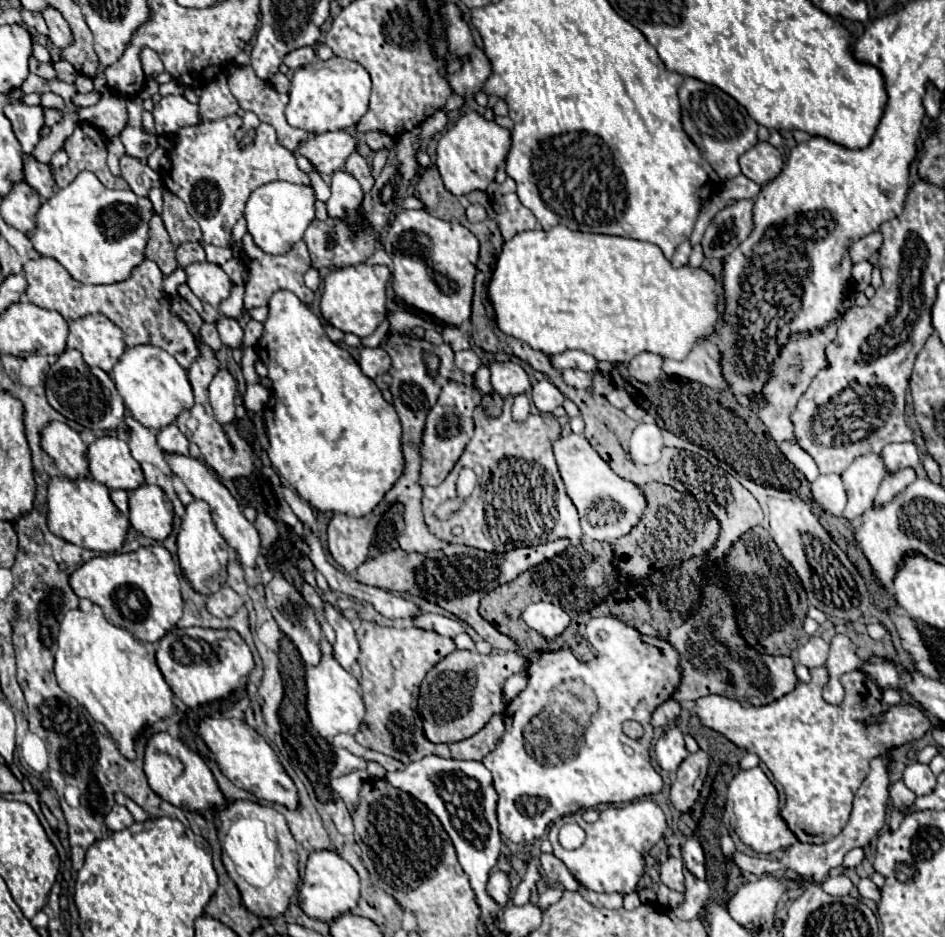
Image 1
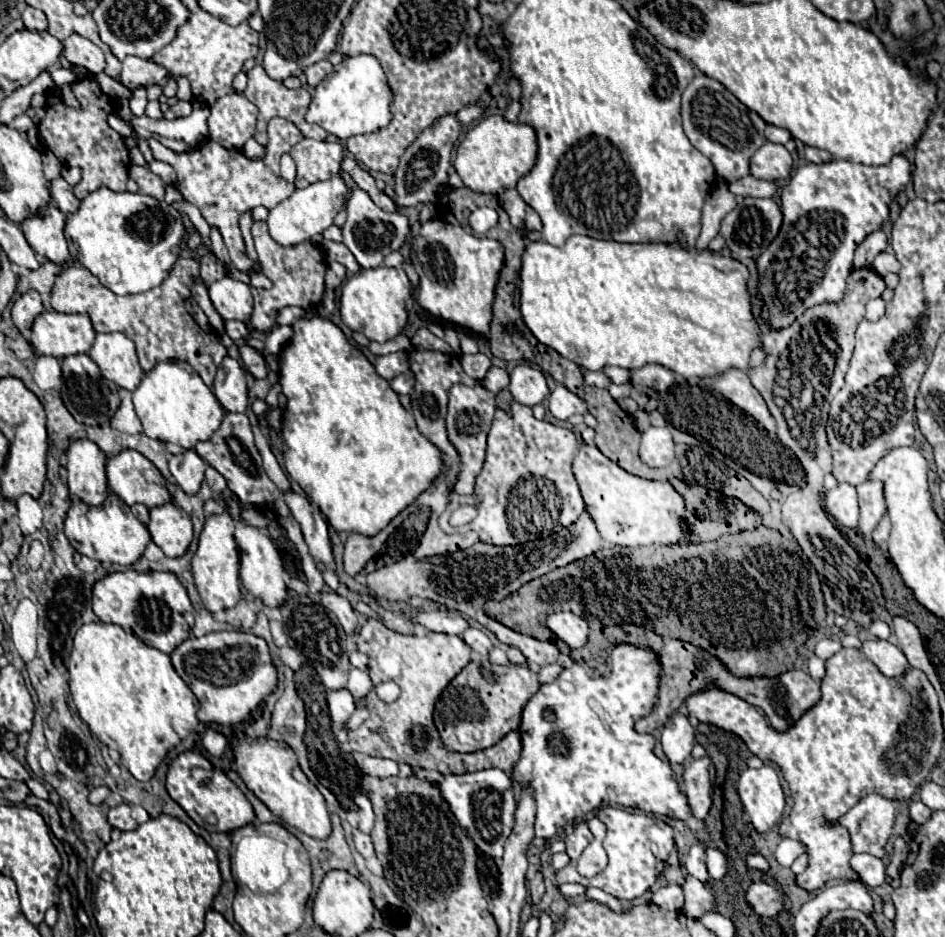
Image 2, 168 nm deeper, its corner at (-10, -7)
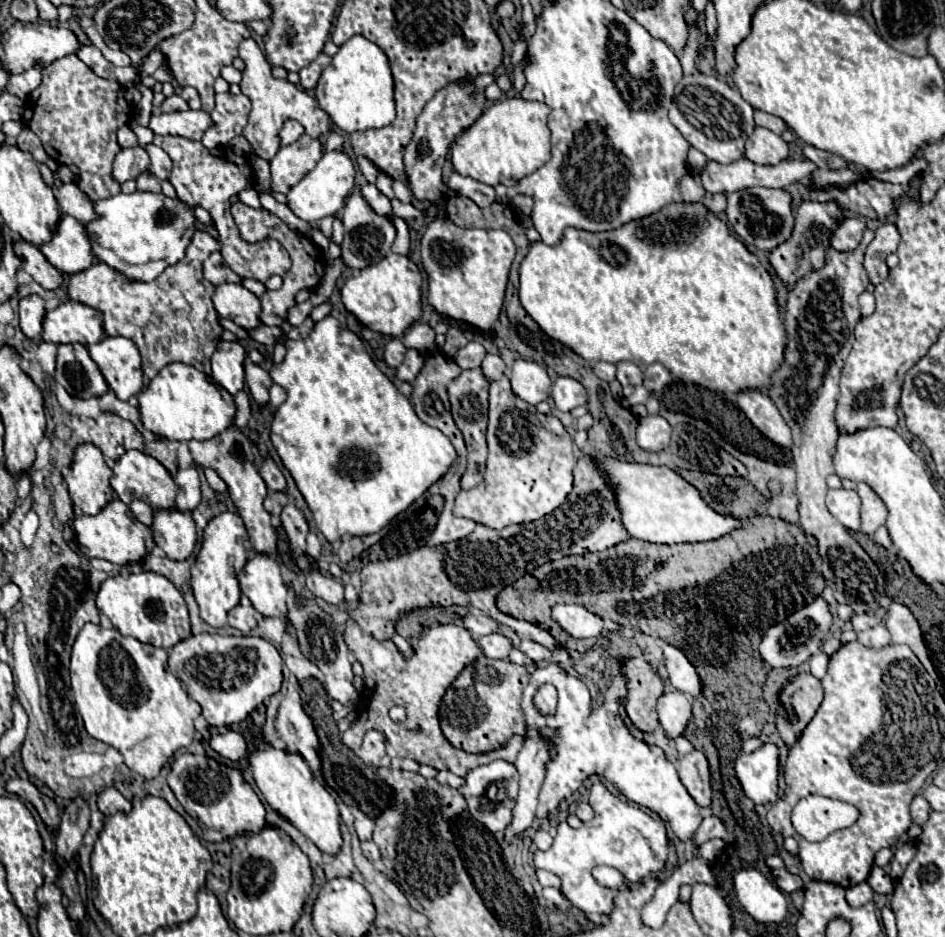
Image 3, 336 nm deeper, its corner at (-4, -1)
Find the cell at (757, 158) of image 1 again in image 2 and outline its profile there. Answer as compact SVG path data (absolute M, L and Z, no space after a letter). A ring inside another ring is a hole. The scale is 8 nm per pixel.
M765 141L763 147L759 147L759 151L755 151L751 159L751 175L757 179L781 181L789 177L791 165L791 153L783 145Z

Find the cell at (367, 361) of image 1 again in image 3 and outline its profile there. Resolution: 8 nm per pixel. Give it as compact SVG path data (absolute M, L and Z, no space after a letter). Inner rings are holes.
M391 339L387 345L385 345L385 349L383 349L383 361L389 365L389 367L399 367L401 365L401 361L403 361L403 357L405 357L405 347L403 347L403 343L399 341L399 339Z

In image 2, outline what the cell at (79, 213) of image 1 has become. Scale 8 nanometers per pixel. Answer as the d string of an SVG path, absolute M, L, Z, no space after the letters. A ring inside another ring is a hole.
M99 189L81 201L77 213L67 217L65 237L75 261L81 261L105 287L117 295L145 293L167 279L179 259L185 225L181 213L143 193L113 193Z

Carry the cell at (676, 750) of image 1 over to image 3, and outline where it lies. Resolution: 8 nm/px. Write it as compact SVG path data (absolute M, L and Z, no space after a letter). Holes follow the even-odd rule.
M665 693L657 701L659 723L665 729L665 735L677 739L683 735L689 719L691 719L691 701L683 693Z

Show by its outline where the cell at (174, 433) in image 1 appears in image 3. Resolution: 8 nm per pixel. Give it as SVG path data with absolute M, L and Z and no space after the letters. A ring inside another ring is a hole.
M195 465L191 467L179 467L173 475L173 481L177 485L177 509L179 511L193 511L201 501L199 491L199 473Z

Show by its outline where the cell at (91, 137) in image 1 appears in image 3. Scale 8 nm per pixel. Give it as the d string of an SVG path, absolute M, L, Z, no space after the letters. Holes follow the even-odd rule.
M67 55L41 69L43 81L27 99L23 123L41 139L47 155L57 163L75 163L79 167L77 187L91 199L99 201L119 193L121 187L113 177L113 159L121 151L117 129L133 115L125 99L125 89L111 79L95 75L77 55Z

